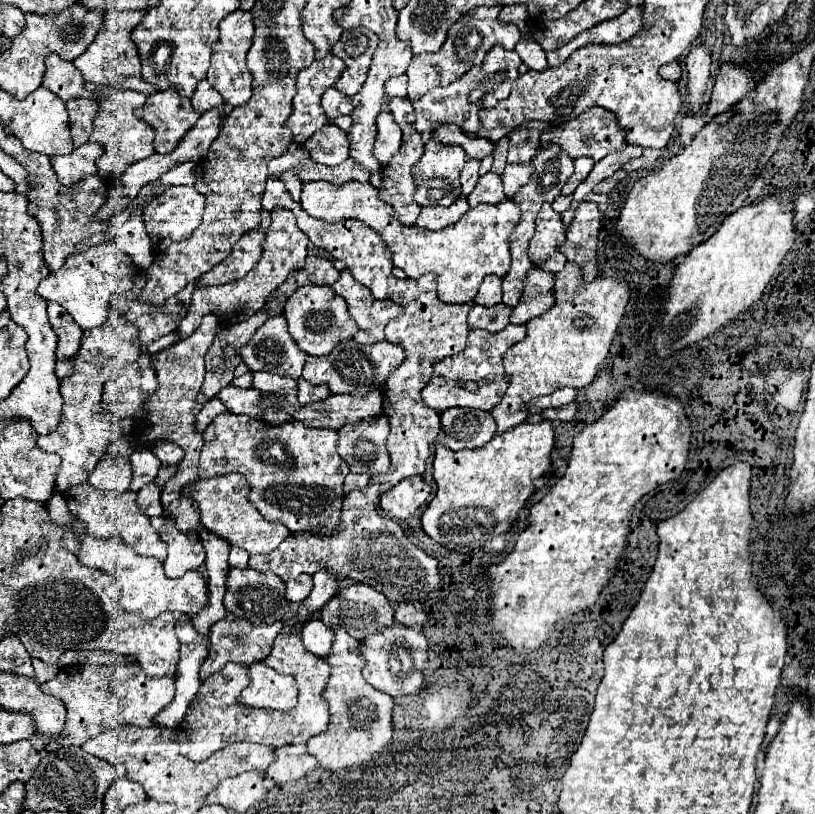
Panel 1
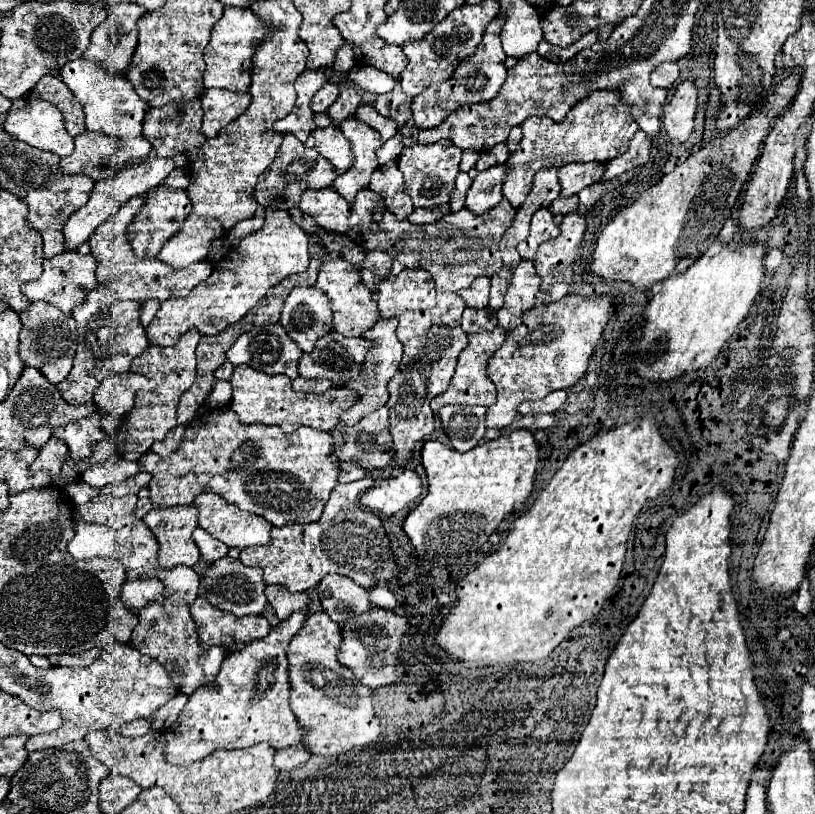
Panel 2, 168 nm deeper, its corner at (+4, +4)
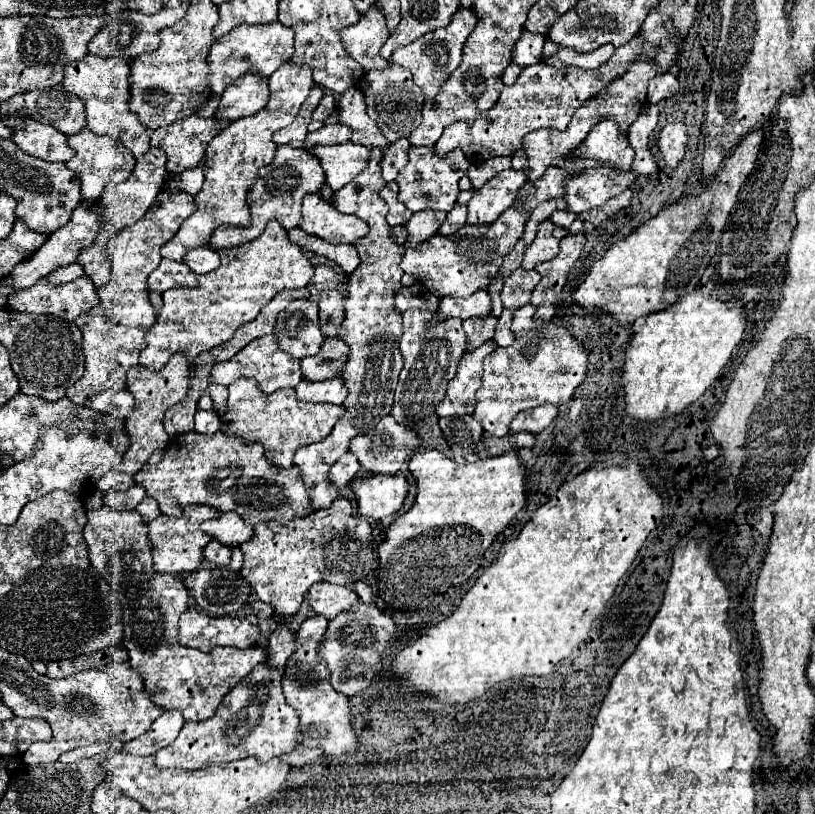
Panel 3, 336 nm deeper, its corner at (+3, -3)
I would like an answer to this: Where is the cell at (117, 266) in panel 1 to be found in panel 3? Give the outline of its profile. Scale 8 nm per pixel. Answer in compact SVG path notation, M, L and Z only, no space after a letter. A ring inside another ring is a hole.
M82 275L82 277L78 277L78 279L70 281L70 283L62 283L62 285L52 285L48 277L42 277L32 287L12 293L8 297L8 303L10 303L10 309L14 309L14 311L44 313L44 315L62 317L66 321L74 321L78 315L88 313L92 307L98 305L98 293L96 293L96 287L94 287L92 279L86 277L86 275Z

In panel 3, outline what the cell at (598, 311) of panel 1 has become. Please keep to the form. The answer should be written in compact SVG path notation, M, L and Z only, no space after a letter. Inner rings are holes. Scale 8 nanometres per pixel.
M532 305L518 309L512 319L516 341L510 347L498 347L484 359L482 387L476 393L474 417L482 423L484 431L494 437L506 437L510 433L512 419L524 409L568 401L576 387L586 379L588 349L584 343L566 327L536 319L534 313L536 309Z

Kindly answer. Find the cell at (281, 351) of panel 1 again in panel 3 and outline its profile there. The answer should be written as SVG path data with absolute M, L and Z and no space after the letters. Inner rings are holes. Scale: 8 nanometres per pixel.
M262 335L262 337L254 339L254 341L250 341L232 359L216 363L212 367L212 373L210 373L210 381L212 383L220 383L220 385L230 385L232 381L236 381L240 377L256 379L260 389L266 395L270 395L270 393L274 393L278 389L284 389L284 387L292 387L294 389L296 383L302 379L302 373L300 373L300 361L294 359L292 355L288 355L288 353L282 353L282 349L278 347L278 341L274 339L274 335Z

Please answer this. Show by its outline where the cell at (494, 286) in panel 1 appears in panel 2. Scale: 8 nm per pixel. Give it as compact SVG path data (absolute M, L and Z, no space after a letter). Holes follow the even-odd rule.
M479 276L469 288L461 290L459 296L471 308L487 308L489 306L489 278Z

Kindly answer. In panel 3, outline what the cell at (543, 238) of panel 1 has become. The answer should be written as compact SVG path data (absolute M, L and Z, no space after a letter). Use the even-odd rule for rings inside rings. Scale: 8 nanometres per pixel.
M550 219L540 223L536 239L524 251L524 259L522 259L524 269L534 269L538 261L546 261L558 255L558 239L552 235L552 231L554 231L554 223Z

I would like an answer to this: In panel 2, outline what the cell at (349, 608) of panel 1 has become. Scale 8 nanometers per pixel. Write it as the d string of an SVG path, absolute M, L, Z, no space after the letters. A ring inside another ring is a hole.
M339 574L323 576L315 590L323 610L337 624L341 624L349 614L361 614L371 608L367 590L357 586L351 578L345 578Z

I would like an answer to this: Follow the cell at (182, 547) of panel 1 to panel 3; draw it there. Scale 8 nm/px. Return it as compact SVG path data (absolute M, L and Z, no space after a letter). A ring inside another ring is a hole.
M190 505L184 509L180 517L160 515L156 517L150 527L150 543L152 543L152 557L154 557L154 571L156 573L192 573L198 571L202 565L202 547L212 541L210 535L200 531L200 523L216 517L218 513L206 505Z

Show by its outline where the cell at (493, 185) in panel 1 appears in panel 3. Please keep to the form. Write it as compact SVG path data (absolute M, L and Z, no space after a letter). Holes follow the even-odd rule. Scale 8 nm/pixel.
M516 169L500 171L486 185L482 185L474 197L468 201L468 221L470 225L488 225L498 219L516 199L518 189L526 183L526 175Z

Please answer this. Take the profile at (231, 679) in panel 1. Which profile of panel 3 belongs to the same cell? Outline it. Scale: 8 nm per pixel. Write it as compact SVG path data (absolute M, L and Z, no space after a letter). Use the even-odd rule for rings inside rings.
M262 661L242 683L236 683L236 687L224 695L218 711L210 719L184 723L176 741L155 754L155 765L161 769L202 769L212 763L246 757L268 761L294 751L298 745L298 715L284 701L282 675L282 669Z

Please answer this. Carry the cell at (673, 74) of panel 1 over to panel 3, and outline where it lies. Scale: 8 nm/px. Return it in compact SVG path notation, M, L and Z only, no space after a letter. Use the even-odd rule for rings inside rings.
M662 73L662 75L656 75L650 85L648 85L648 101L650 103L658 103L662 99L668 99L672 95L676 95L680 89L678 85L678 79L674 73Z

